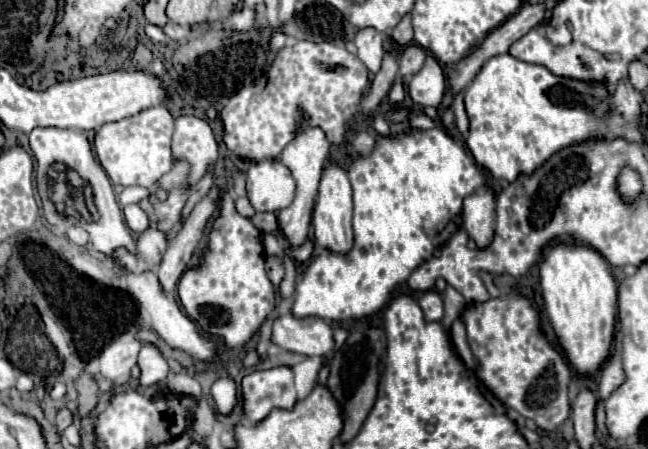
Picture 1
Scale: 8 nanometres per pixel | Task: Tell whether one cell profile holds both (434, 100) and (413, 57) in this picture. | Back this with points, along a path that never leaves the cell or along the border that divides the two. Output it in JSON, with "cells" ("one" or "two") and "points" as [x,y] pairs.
{"cells":"two","points":[[407,80],[408,78],[414,76],[414,74],[417,74],[418,72],[422,71],[422,66],[424,65],[424,62],[426,61],[428,54]]}

